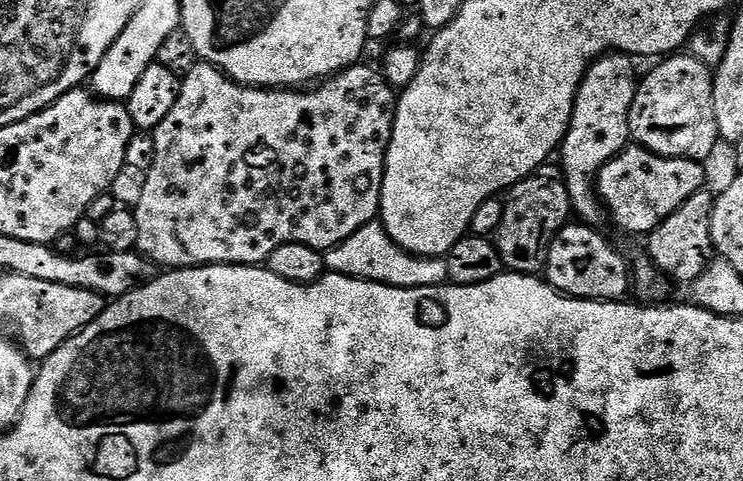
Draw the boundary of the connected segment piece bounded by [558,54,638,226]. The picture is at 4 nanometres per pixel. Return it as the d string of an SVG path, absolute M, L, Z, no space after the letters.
M605 54L592 61L576 95L568 133L558 149L558 164L564 169L572 211L589 226L599 225L600 212L602 216L602 201L595 185L600 168L630 143L630 106L638 83L632 64L635 64L633 57L623 54Z

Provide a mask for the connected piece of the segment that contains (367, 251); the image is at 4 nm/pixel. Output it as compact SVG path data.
M379 222L354 230L354 234L350 234L341 244L328 249L324 253L324 266L328 272L395 288L421 288L449 283L447 259L439 256L416 256L402 250L402 246L398 246L398 242L390 238L388 231Z

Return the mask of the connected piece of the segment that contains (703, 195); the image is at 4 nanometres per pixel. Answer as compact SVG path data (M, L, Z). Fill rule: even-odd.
M701 190L686 198L670 218L666 218L653 232L647 233L648 252L647 259L669 281L677 280L684 286L691 286L694 278L710 266L710 262L717 255L717 250L712 244L712 205L713 193ZM672 279L672 280L671 280Z

